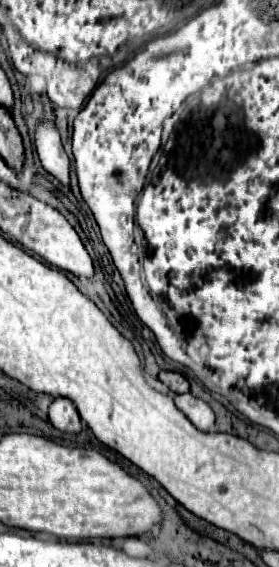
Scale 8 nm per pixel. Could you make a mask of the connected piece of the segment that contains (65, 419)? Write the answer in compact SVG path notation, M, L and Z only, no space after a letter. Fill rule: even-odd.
M64 397L54 399L48 409L48 419L58 431L64 431L64 433L80 433L82 431L78 411L70 399L64 399Z

